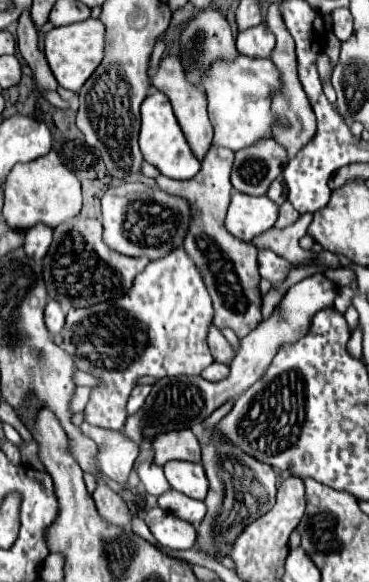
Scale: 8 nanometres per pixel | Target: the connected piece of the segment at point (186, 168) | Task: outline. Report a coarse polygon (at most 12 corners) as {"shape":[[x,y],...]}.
{"shape":[[169,99],[141,103],[139,147],[169,179],[191,179],[201,163]]}

